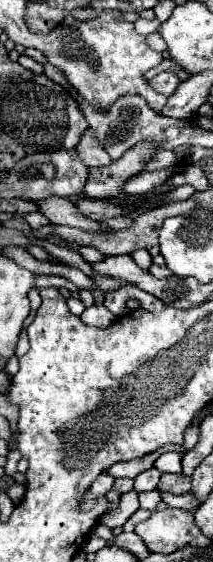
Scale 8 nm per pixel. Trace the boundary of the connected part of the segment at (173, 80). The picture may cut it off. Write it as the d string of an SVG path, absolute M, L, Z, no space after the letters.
M164 71L160 72L158 76L154 76L152 78L152 84L154 84L154 88L158 90L158 92L164 92L164 94L172 94L174 90L176 90L176 86L178 86L180 80L178 76L174 72Z

